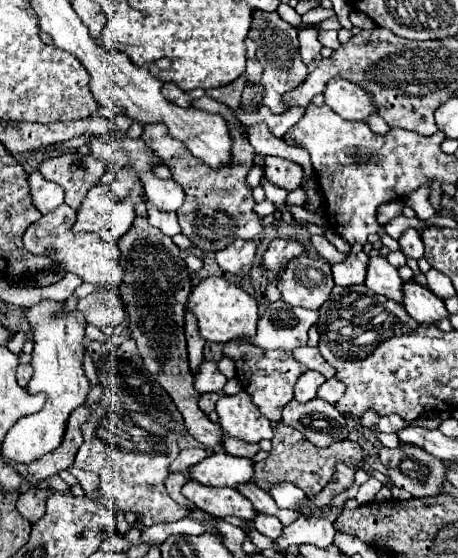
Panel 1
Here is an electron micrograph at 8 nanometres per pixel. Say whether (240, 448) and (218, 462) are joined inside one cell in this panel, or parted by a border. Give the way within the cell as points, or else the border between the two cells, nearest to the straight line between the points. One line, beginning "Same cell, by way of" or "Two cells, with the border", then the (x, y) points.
Two cells, with the border (223, 450), (227, 451), (230, 455), (234, 455), (234, 457), (247, 457), (248, 459), (253, 459)

